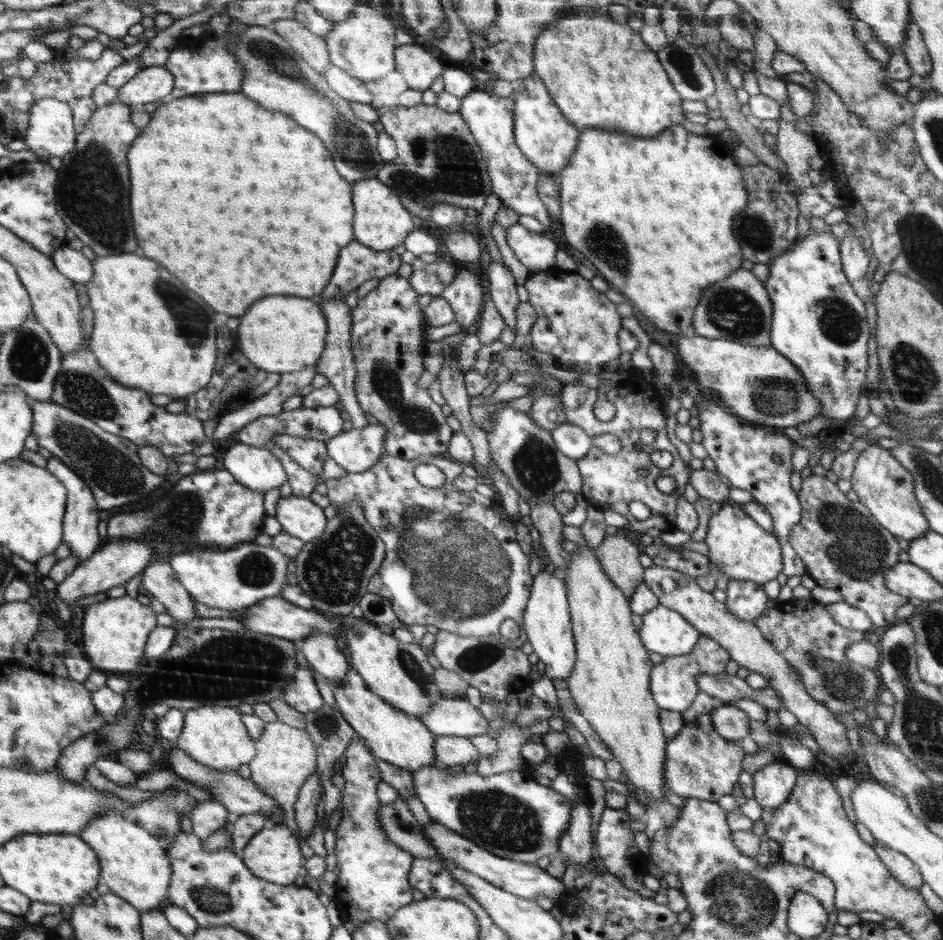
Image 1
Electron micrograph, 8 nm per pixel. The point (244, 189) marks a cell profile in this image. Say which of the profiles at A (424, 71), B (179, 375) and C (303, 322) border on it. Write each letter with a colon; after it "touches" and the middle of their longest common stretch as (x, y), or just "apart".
A: apart
B: touches (178, 278)
C: touches (276, 295)

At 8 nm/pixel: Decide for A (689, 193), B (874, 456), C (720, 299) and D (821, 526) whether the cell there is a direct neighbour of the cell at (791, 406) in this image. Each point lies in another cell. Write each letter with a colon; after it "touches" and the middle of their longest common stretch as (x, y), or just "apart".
A: touches (684, 335)
B: apart
C: touches (730, 340)
D: apart

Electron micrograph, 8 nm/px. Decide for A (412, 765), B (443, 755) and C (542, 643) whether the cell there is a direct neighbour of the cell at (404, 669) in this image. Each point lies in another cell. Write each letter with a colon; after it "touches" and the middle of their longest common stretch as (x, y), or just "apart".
A: touches (380, 695)
B: apart
C: apart

